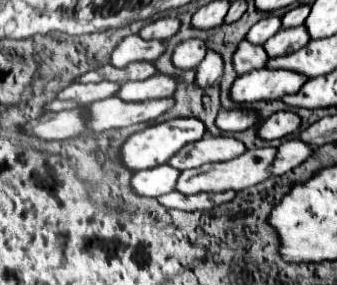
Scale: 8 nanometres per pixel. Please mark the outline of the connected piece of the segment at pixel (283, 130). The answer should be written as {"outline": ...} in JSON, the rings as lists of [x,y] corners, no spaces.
{"outline":[[[277,111],[271,117],[267,117],[261,125],[259,125],[259,137],[261,139],[283,139],[289,133],[295,133],[299,129],[299,115],[293,111]]]}

